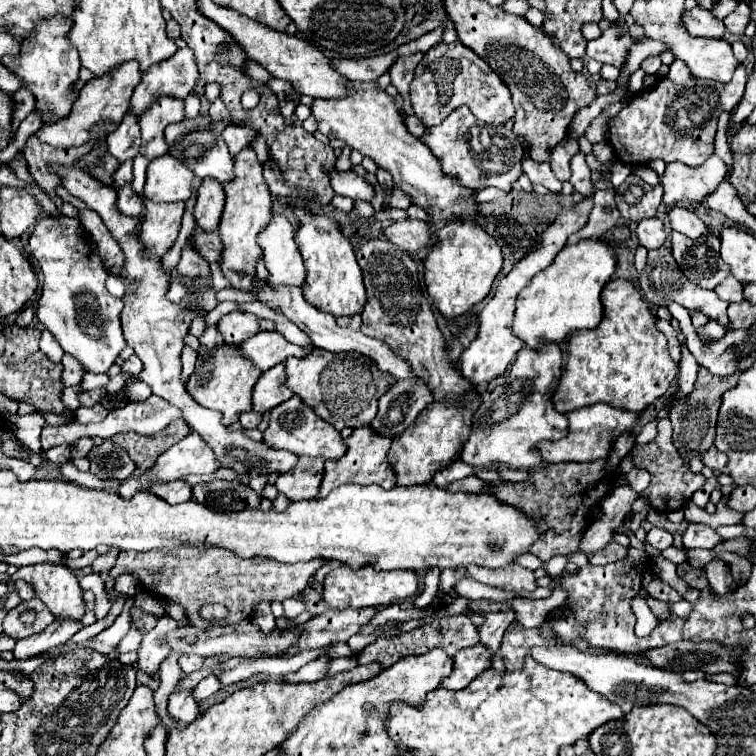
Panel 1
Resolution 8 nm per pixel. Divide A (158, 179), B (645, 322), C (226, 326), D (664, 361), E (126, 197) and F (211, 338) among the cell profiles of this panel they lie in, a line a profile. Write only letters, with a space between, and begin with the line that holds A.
A
B D
C
E
F

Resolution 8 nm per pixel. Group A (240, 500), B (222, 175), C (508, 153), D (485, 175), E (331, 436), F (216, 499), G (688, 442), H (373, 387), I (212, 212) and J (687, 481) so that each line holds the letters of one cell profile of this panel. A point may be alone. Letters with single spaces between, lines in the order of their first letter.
A F
B
C D
E
G
H
I
J

